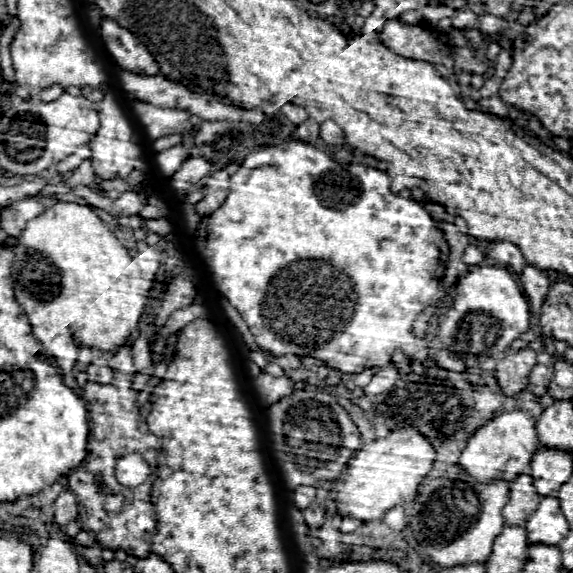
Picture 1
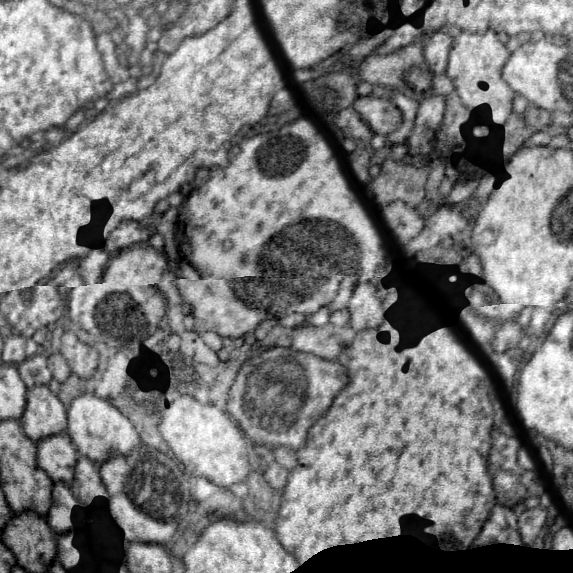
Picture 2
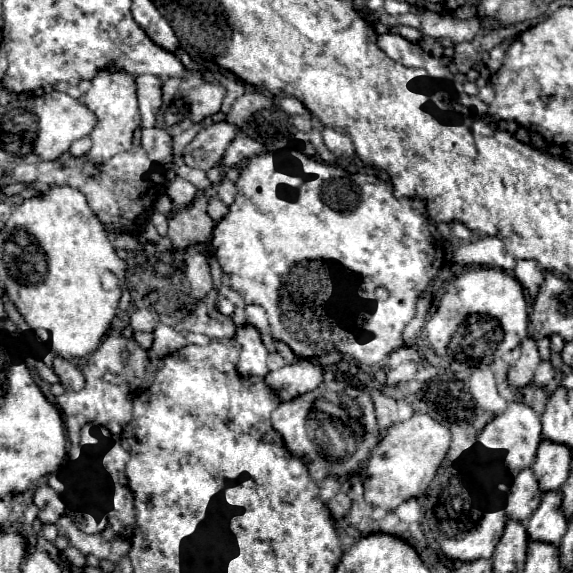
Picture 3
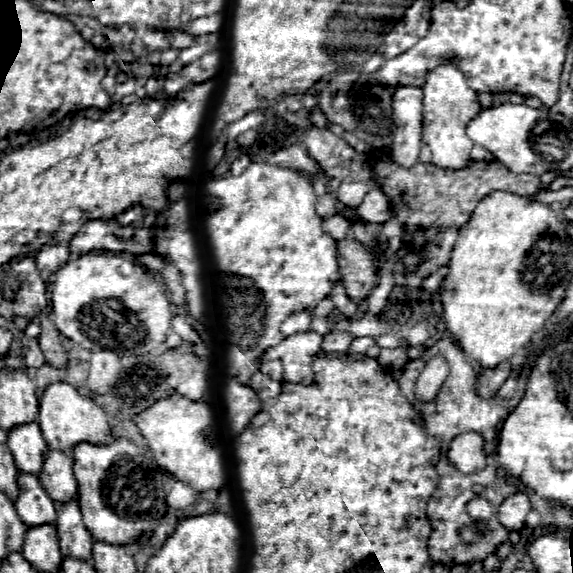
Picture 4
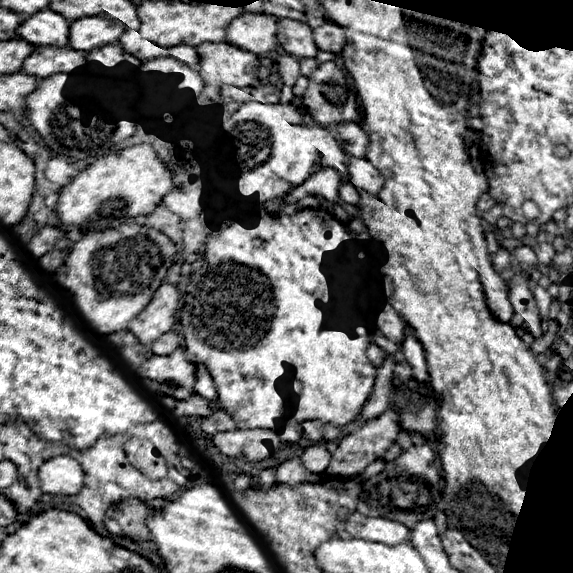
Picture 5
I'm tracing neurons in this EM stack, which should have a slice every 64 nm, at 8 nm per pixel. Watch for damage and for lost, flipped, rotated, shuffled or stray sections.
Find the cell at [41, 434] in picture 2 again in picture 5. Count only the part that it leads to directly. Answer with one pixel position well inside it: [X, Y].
[225, 65]

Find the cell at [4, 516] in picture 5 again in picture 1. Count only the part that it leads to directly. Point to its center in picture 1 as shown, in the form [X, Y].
[66, 513]

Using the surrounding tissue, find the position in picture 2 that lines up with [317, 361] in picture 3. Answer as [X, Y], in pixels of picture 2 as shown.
[290, 321]

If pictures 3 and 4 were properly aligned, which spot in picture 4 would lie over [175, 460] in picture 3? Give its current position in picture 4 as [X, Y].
[383, 472]

